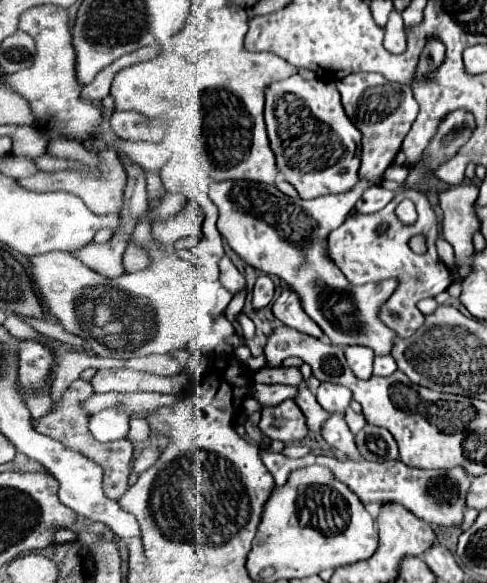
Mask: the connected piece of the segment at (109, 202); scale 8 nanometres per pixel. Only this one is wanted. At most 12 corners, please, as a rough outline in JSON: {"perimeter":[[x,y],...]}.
{"perimeter":[[101,151],[101,177],[39,171],[19,179],[31,191],[67,191],[95,215],[119,213],[125,169]]}

